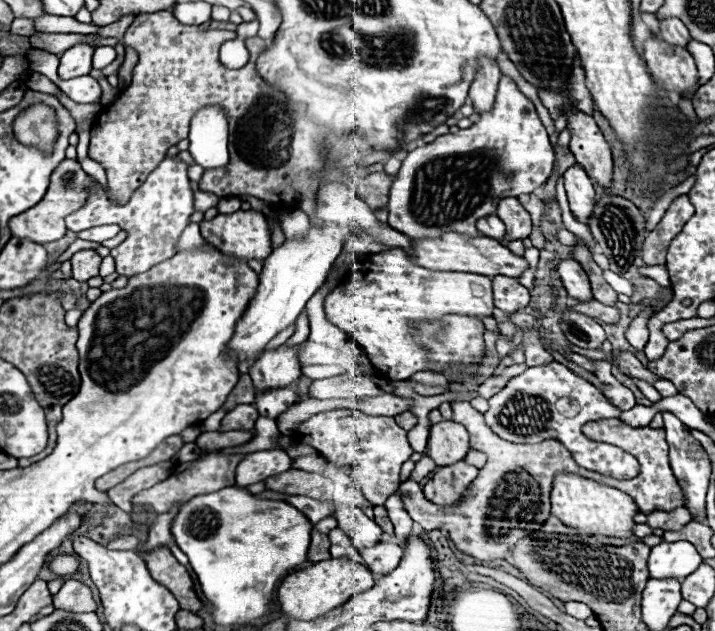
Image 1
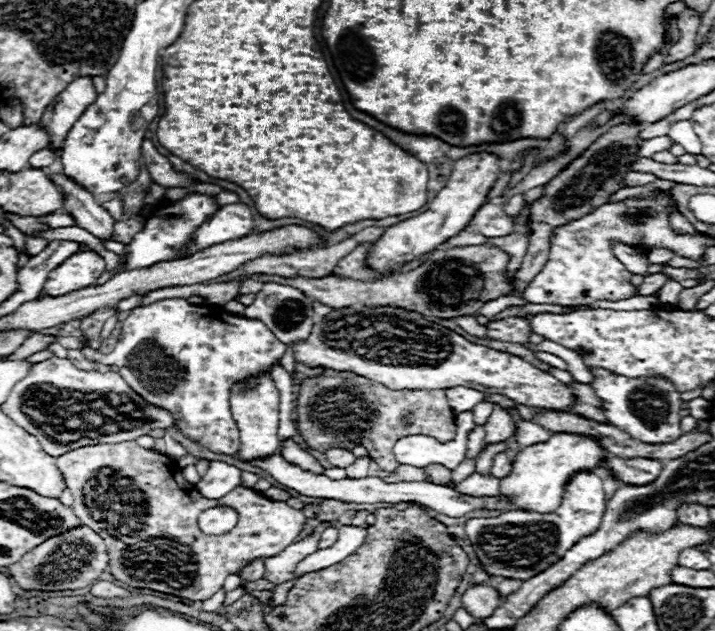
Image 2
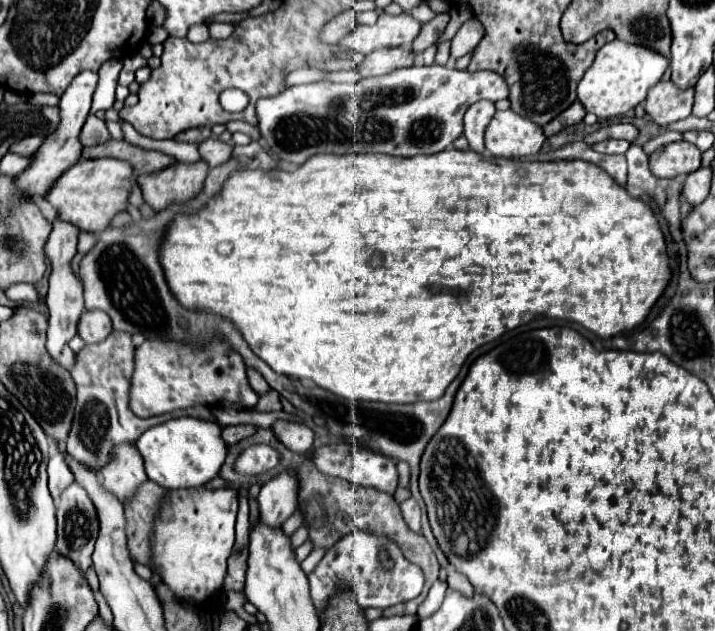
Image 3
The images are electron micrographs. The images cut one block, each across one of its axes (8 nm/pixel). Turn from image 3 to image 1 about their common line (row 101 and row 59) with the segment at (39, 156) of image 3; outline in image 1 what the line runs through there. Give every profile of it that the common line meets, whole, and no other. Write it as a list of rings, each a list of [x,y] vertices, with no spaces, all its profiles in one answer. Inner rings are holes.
[[[88,44],[72,46],[60,58],[58,76],[62,80],[70,80],[70,78],[90,74],[90,70],[92,70],[92,54],[94,54],[94,46],[88,46]]]

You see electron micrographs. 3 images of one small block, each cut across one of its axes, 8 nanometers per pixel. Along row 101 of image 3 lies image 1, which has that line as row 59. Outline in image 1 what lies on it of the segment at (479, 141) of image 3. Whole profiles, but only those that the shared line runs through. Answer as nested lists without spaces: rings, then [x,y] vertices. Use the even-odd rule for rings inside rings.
[[[480,58],[482,70],[476,74],[476,80],[470,86],[470,98],[476,114],[488,112],[494,106],[496,94],[498,94],[498,82],[500,82],[500,68],[494,66],[488,58]]]

